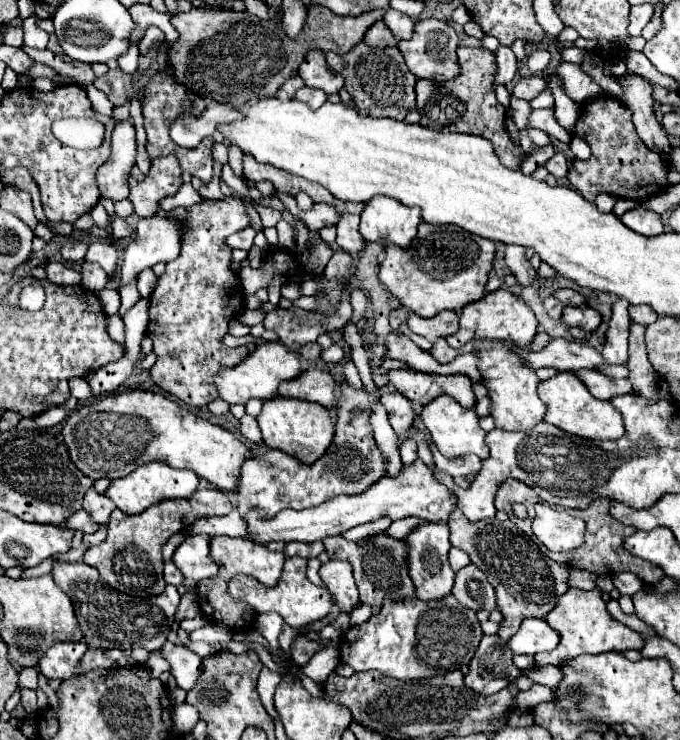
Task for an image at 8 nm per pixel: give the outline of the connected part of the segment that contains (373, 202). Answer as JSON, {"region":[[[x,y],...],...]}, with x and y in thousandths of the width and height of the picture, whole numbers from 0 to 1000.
{"region":[[[556,264],[538,274],[538,282],[529,291],[529,318],[538,326],[600,336],[603,326],[612,320],[618,299],[615,280],[600,280],[588,272]]]}

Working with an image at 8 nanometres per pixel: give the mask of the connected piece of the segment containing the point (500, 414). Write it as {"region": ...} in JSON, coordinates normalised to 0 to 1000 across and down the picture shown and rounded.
{"region":[[[653,458],[638,464],[638,485],[650,493],[662,491],[668,482],[679,477],[703,477],[703,504],[709,504],[709,520],[718,528],[721,536],[721,561],[726,564],[726,572],[738,582],[776,582],[785,574],[791,574],[800,566],[803,547],[794,542],[788,523],[794,512],[788,509],[785,499],[774,499],[750,472],[744,472],[738,464],[718,461],[718,458],[697,458],[685,464],[679,472],[665,472]]]}

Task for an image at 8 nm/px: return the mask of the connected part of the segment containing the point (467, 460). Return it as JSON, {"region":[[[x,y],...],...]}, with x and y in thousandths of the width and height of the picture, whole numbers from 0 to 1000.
{"region":[[[632,599],[632,607],[635,607],[635,612],[638,612],[641,631],[644,631],[647,636],[665,642],[665,645],[674,645],[674,642],[700,642],[700,639],[706,636],[706,631],[709,631],[706,618],[691,615],[691,618],[671,618],[671,620],[662,620],[662,623],[659,623],[635,599]]]}

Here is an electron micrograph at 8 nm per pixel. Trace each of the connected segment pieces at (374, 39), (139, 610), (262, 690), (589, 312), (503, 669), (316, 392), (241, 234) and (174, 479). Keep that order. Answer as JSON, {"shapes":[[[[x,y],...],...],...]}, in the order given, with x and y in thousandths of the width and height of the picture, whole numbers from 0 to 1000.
{"shapes":[[[[565,28],[550,31],[538,47],[535,47],[535,58],[544,64],[582,64],[585,55],[579,53],[579,47],[574,45],[574,39],[568,36]]],[[[79,758],[76,780],[82,791],[103,807],[129,874],[156,877],[156,880],[179,877],[191,882],[200,874],[232,880],[241,872],[250,845],[256,839],[256,828],[265,815],[265,801],[256,791],[244,791],[241,801],[229,807],[215,807],[215,809],[194,807],[194,804],[176,801],[165,796],[162,791],[150,788],[144,769],[121,758],[112,758],[112,761]]],[[[394,901],[385,904],[382,918],[379,918],[379,936],[382,936],[385,953],[388,953],[388,958],[394,961],[394,966],[397,966],[400,972],[409,972],[409,964],[406,964],[403,947],[400,947],[400,939],[403,939],[403,931],[406,931],[406,926],[412,923],[412,918],[415,918],[415,915],[412,915],[409,909],[400,909]]],[[[829,415],[826,434],[835,442],[847,439],[847,442],[856,442],[859,447],[871,450],[871,447],[876,447],[882,442],[885,426],[876,418],[871,418],[871,415]]],[[[712,858],[697,891],[691,893],[691,907],[685,912],[685,928],[709,939],[724,939],[750,926],[753,918],[765,912],[765,904],[753,896],[753,882],[747,869],[738,869],[732,858]]],[[[456,496],[444,501],[435,512],[421,515],[409,523],[412,536],[450,539],[479,553],[491,553],[494,528],[497,528],[497,518],[491,515],[491,509],[468,496]]],[[[362,307],[362,309],[356,309],[356,312],[350,312],[350,315],[344,315],[344,318],[338,318],[335,320],[335,334],[341,334],[341,336],[368,336],[371,334],[371,326],[374,326],[374,318],[376,318],[379,312],[374,309],[374,307]]],[[[215,626],[209,631],[203,631],[197,639],[171,647],[162,653],[156,672],[165,674],[171,680],[171,685],[188,696],[203,696],[209,691],[215,691],[221,682],[235,680],[241,674],[250,672],[279,672],[279,666],[285,666],[291,658],[291,645],[285,636],[274,636],[274,634],[253,634],[244,626]]]]}

